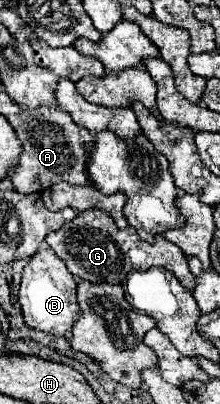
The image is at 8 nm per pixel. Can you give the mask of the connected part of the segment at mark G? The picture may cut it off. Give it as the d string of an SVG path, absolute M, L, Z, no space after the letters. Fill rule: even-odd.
M87 209L77 213L73 221L65 223L57 231L51 231L45 241L55 251L55 255L63 259L75 277L91 283L121 283L131 269L149 269L153 265L161 265L169 269L189 291L195 285L195 277L189 271L187 259L177 245L167 241L163 235L155 235L155 241L147 243L139 239L133 227L117 229L111 215L101 209Z

